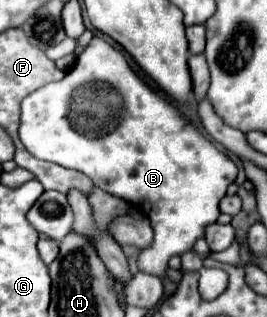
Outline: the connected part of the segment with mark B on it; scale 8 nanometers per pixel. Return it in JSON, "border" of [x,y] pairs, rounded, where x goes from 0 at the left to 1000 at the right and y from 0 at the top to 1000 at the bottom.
{"border":[[[348,117],[333,148],[288,180],[243,249],[184,262],[79,325],[79,451],[161,508],[199,508],[228,527],[281,533],[348,577],[483,640],[528,640],[528,659],[558,659],[551,685],[581,729],[566,779],[521,804],[521,849],[588,874],[622,874],[625,823],[648,804],[678,804],[760,748],[768,716],[820,685],[820,634],[843,621],[850,590],[888,558],[888,521],[693,369],[663,331],[618,300],[543,262],[476,199],[468,174],[408,142],[378,117]]]}

